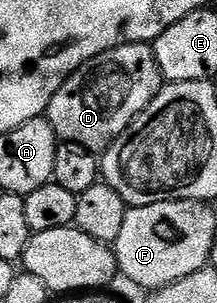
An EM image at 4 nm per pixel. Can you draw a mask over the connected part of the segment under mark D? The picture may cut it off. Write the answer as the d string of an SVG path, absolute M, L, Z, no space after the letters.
M119 42L117 47L92 57L66 78L52 97L48 118L59 140L102 153L148 109L163 86L151 44Z

